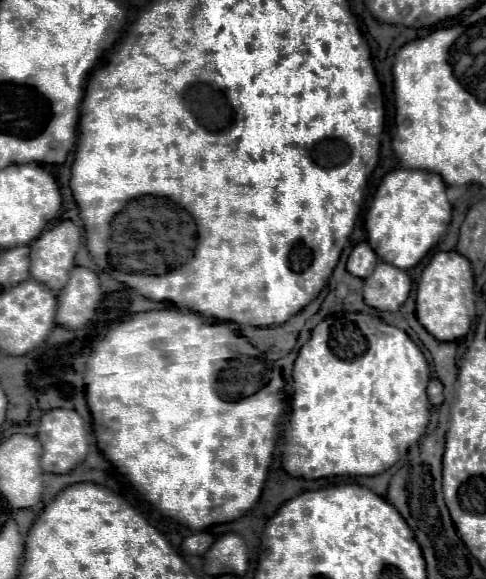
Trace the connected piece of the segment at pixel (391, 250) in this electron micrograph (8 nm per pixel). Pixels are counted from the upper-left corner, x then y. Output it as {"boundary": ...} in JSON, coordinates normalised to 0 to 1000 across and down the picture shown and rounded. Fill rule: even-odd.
{"boundary":[[[819,290],[798,297],[753,370],[757,421],[790,453],[840,466],[856,459],[918,404],[930,377],[930,356],[918,342],[918,318],[905,301],[877,294]]]}

